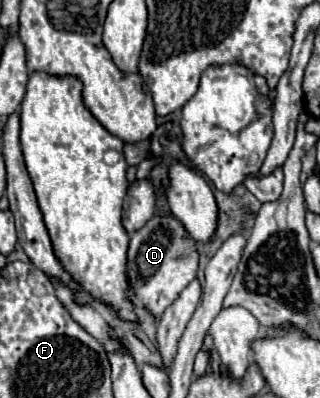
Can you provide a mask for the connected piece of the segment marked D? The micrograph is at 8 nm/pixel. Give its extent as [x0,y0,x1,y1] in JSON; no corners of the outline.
[128,214,200,316]

